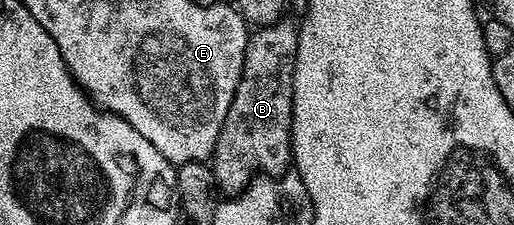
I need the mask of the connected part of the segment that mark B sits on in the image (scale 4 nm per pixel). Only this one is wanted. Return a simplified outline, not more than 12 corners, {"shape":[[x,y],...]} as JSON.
{"shape":[[299,27],[250,34],[211,156],[232,197],[293,162]]}

